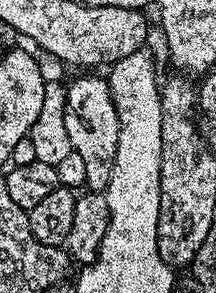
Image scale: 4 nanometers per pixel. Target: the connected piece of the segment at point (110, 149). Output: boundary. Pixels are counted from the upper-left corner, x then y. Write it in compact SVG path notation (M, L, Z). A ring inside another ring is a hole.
M81 74L78 80L68 81L65 89L65 113L67 138L73 151L83 158L87 169L84 187L90 192L104 192L109 187L115 166L115 154L119 150L119 114L111 98L108 79L101 74Z

